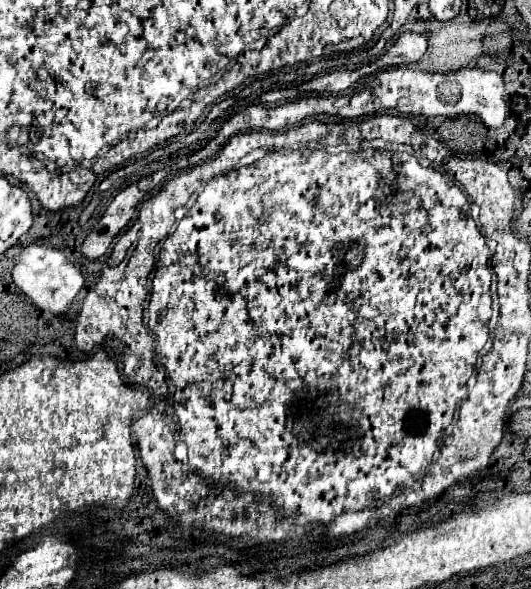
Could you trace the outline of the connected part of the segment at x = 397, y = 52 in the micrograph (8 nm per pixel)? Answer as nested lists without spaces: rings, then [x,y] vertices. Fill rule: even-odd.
[[[406,31],[402,33],[396,43],[384,53],[384,67],[394,67],[394,65],[408,65],[420,61],[420,57],[426,53],[426,37],[420,33]]]

